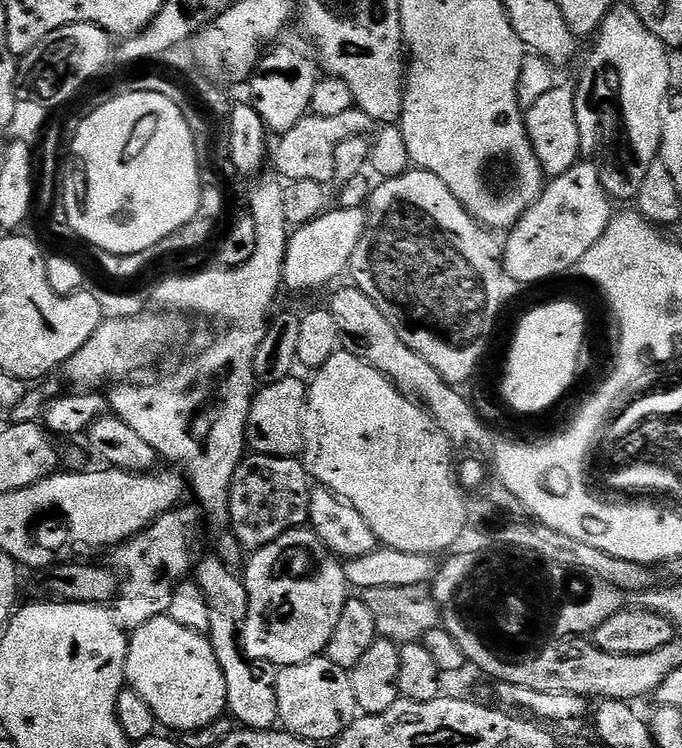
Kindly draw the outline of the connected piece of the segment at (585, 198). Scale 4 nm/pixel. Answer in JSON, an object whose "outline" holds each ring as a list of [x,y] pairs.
{"outline":[[[577,162],[572,168],[566,170],[564,176],[558,176],[549,179],[545,183],[544,190],[541,192],[539,198],[528,207],[526,214],[516,223],[513,228],[507,233],[508,241],[505,239],[502,244],[502,259],[504,262],[504,274],[509,281],[517,280],[520,284],[536,284],[539,280],[548,280],[551,276],[560,276],[563,272],[568,272],[577,267],[581,258],[586,254],[586,250],[590,250],[590,246],[594,246],[594,242],[598,242],[598,238],[602,238],[602,234],[608,228],[614,215],[614,201],[608,195],[608,191],[604,188],[604,183],[600,180],[600,169],[595,163],[592,162]]]}

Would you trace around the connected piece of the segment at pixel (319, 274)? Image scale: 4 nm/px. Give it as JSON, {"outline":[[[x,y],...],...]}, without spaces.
{"outline":[[[333,207],[314,222],[299,225],[289,235],[283,287],[292,292],[308,292],[311,288],[324,288],[331,280],[345,275],[352,263],[354,246],[368,226],[368,213],[364,208]]]}

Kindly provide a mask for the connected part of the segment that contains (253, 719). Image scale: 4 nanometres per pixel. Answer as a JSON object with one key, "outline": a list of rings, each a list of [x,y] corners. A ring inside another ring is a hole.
{"outline":[[[216,554],[204,556],[201,560],[199,557],[194,564],[196,585],[204,592],[206,602],[210,606],[210,630],[207,635],[212,641],[212,649],[226,678],[227,711],[231,719],[245,729],[268,730],[280,718],[278,694],[276,693],[278,669],[270,662],[250,660],[244,654],[238,637],[241,635],[244,620],[248,617],[248,595],[243,579],[237,573],[235,576],[232,572],[235,571]]]}

